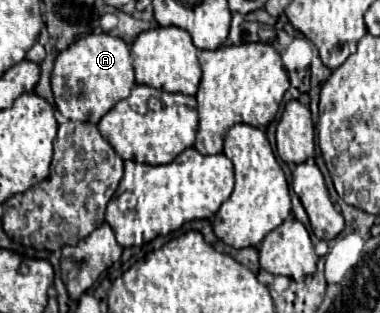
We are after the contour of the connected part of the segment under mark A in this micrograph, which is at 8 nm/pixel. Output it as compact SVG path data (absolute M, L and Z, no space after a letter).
M88 34L56 56L50 84L56 108L64 118L98 124L100 118L116 102L128 98L136 86L130 48L124 40L110 34Z

